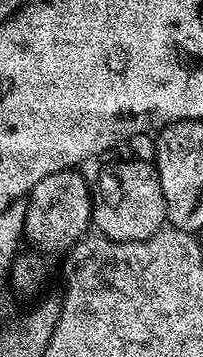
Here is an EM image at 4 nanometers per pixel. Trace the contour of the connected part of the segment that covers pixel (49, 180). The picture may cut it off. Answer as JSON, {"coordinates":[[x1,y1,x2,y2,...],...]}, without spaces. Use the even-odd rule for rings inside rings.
{"coordinates":[[77,169,52,172,52,176,44,176,40,184,31,188,23,228,25,245,31,251,47,256,69,251,91,229,92,186,78,173]]}

